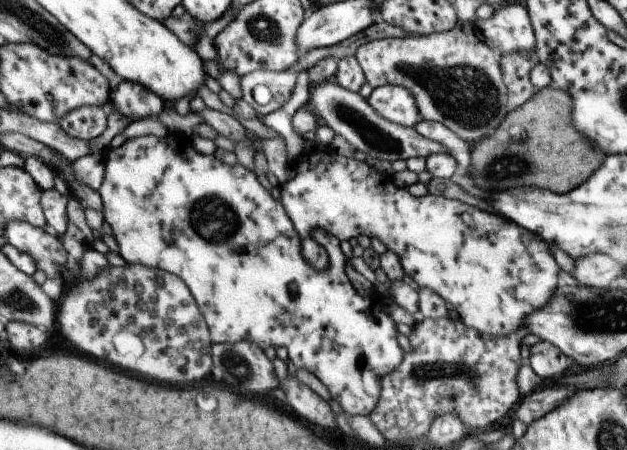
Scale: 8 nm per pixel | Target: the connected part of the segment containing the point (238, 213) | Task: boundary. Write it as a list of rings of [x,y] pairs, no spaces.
[[[144,136],[140,138],[130,138],[122,146],[116,149],[109,149],[105,154],[105,174],[102,185],[99,189],[99,194],[101,195],[101,202],[102,202],[102,211],[104,213],[105,221],[112,227],[112,231],[114,231],[114,238],[118,243],[120,248],[119,254],[122,258],[124,258],[125,262],[128,265],[131,264],[146,264],[146,266],[150,266],[156,269],[160,269],[165,272],[170,272],[172,275],[178,276],[186,287],[192,292],[192,296],[196,298],[196,302],[198,302],[198,306],[200,306],[200,311],[202,312],[202,316],[204,316],[206,325],[209,329],[211,343],[240,343],[241,341],[249,341],[253,344],[259,346],[260,349],[265,349],[268,346],[273,346],[274,349],[277,347],[284,347],[288,351],[288,359],[294,363],[296,369],[305,369],[307,372],[310,372],[313,376],[316,376],[316,379],[319,379],[324,387],[328,390],[330,397],[344,409],[343,412],[346,412],[350,415],[370,415],[376,404],[378,403],[380,394],[381,394],[381,380],[385,375],[388,375],[390,372],[396,370],[396,368],[400,367],[400,364],[403,362],[405,358],[405,352],[398,344],[398,330],[397,324],[381,309],[381,306],[376,303],[374,300],[374,296],[362,297],[355,289],[354,286],[350,283],[350,280],[347,278],[345,274],[345,264],[346,264],[346,257],[342,253],[341,250],[341,242],[338,241],[334,236],[330,234],[324,233],[323,231],[318,231],[315,233],[315,240],[325,249],[325,252],[328,256],[328,267],[325,270],[317,270],[316,268],[310,267],[309,263],[304,259],[303,251],[301,250],[301,239],[299,238],[299,233],[295,230],[295,227],[292,225],[292,222],[288,219],[286,212],[284,211],[283,205],[281,204],[281,200],[276,200],[274,196],[272,196],[271,192],[266,190],[260,182],[257,180],[257,175],[254,171],[241,166],[238,162],[232,165],[226,165],[224,162],[220,162],[217,160],[214,155],[202,155],[197,151],[190,148],[189,144],[180,144],[175,137],[170,138],[163,138],[159,139],[156,136]]]

